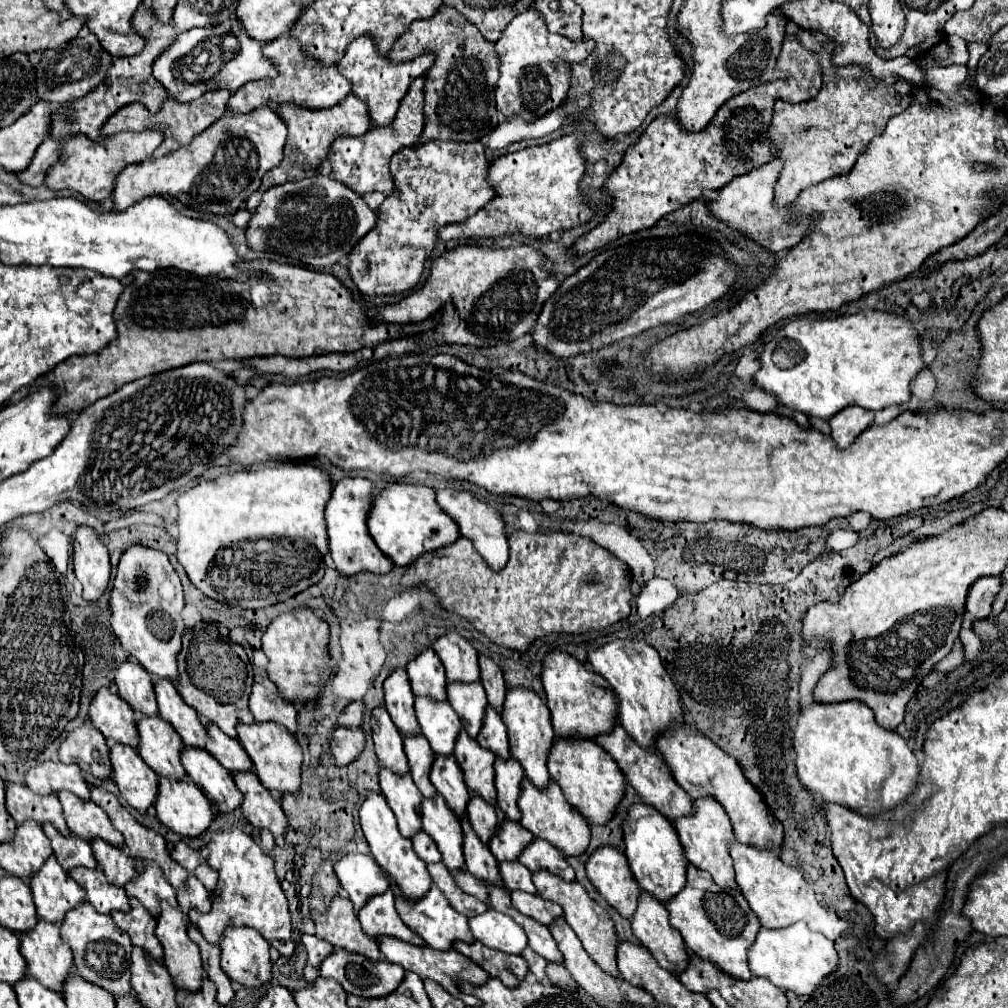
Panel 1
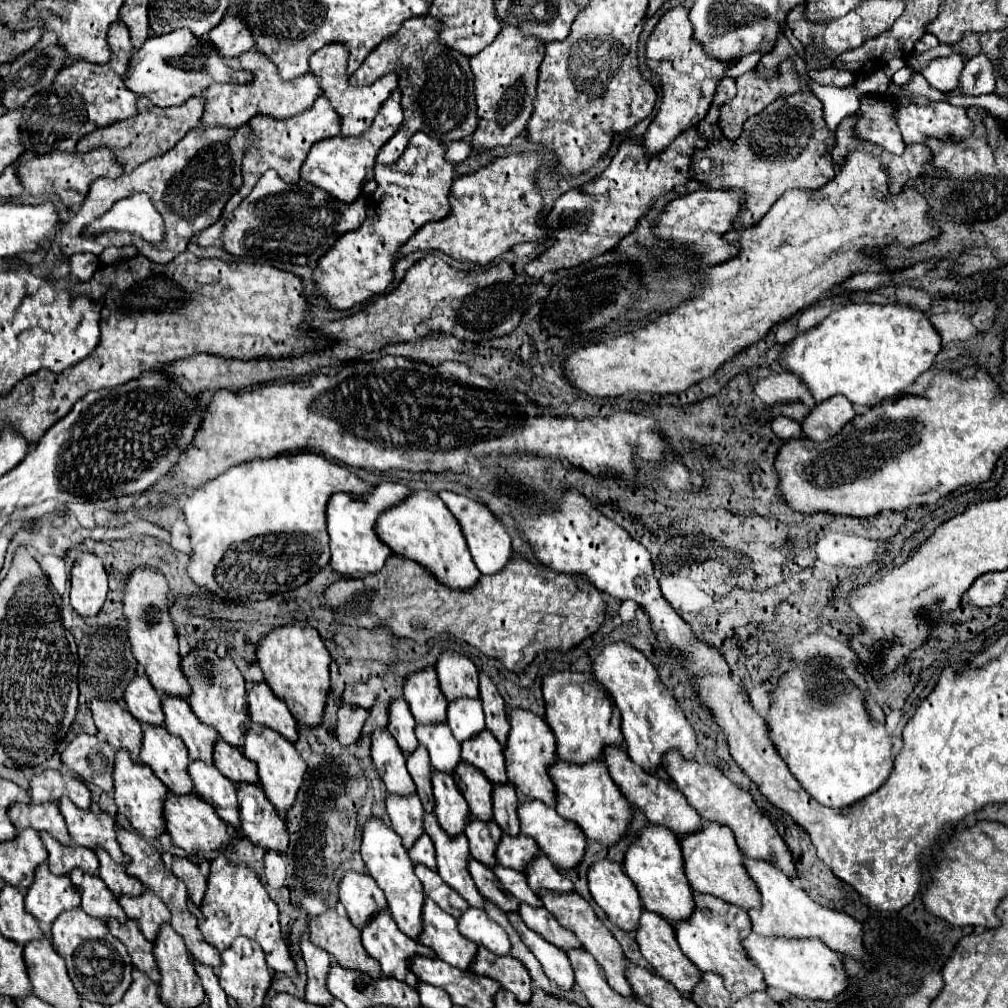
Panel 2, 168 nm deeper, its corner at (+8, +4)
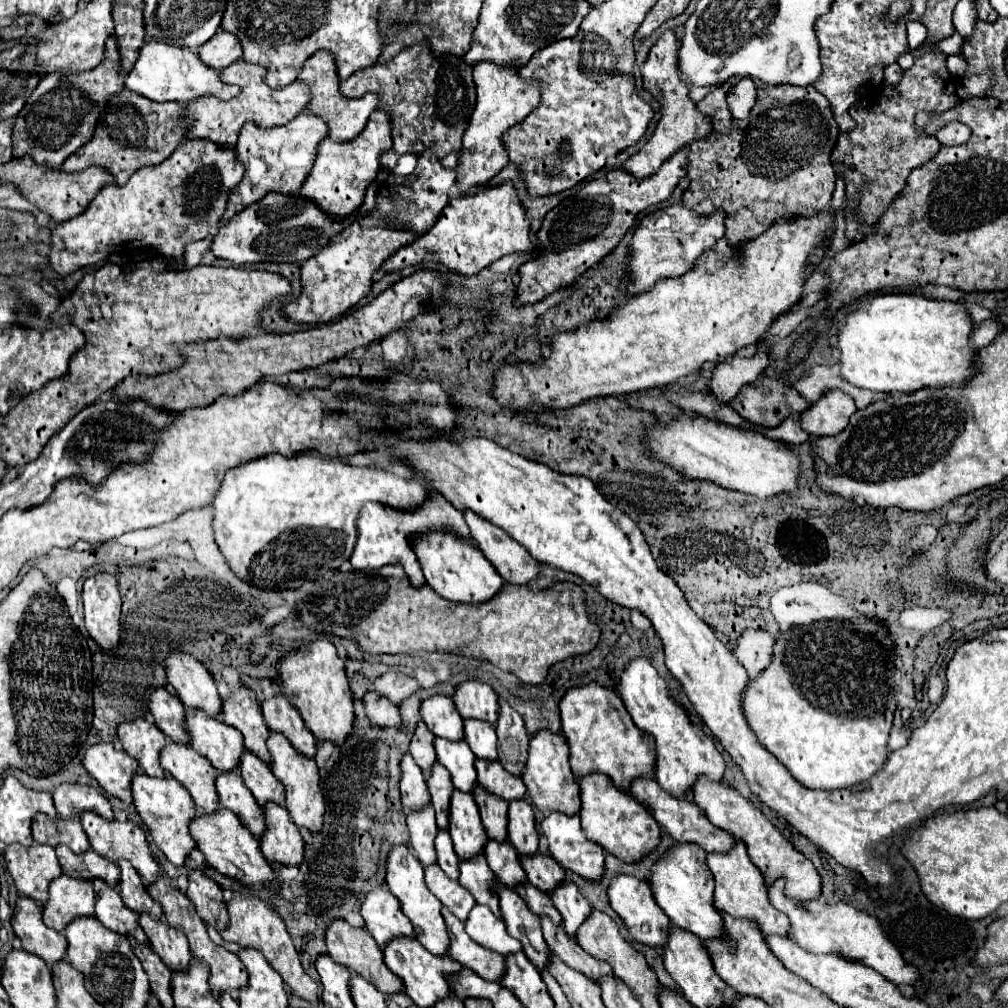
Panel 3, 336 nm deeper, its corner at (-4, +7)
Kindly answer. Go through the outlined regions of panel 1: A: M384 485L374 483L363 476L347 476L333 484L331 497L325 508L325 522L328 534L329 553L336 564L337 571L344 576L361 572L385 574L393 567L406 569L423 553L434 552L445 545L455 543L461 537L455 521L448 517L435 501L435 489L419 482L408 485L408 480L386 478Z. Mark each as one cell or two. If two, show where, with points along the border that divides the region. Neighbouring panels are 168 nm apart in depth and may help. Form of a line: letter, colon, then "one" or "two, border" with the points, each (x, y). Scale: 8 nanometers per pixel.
A: two, border (378, 484), (374, 488), (370, 507), (366, 515), (367, 531), (375, 545), (395, 565)

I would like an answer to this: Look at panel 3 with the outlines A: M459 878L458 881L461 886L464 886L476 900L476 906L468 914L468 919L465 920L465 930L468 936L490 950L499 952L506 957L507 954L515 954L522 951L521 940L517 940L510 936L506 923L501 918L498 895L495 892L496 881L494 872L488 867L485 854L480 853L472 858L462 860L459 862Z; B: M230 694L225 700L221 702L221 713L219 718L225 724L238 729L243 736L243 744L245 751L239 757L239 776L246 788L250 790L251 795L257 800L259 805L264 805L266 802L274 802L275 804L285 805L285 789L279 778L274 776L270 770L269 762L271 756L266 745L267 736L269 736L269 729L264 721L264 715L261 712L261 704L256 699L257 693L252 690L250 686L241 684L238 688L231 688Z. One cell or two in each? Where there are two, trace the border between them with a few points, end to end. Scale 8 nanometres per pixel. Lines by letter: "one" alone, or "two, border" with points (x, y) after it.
A: two, border (476, 903), (484, 904), (500, 917)
B: two, border (245, 749), (249, 749), (268, 763)

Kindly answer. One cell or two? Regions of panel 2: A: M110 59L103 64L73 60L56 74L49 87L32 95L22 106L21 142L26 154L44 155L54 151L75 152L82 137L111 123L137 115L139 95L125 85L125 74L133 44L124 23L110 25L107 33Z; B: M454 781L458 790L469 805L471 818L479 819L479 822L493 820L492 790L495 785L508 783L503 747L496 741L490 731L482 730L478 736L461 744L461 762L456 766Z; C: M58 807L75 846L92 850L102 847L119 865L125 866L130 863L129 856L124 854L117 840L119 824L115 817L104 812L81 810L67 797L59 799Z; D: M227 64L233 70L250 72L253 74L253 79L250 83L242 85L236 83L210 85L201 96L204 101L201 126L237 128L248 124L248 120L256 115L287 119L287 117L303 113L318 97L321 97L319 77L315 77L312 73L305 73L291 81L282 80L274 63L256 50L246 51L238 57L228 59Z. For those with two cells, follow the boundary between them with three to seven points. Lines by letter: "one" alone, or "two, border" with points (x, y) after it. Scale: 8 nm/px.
A: one
B: two, border (461, 762), (474, 766), (493, 785)
C: one
D: one

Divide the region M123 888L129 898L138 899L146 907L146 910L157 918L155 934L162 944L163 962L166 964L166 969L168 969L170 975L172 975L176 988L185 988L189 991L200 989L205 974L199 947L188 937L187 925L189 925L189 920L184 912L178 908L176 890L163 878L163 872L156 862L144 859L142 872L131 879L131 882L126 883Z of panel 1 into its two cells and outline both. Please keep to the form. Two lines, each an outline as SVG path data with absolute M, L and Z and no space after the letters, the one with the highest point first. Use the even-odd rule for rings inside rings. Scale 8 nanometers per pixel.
M149 859L143 860L142 872L123 888L129 898L138 899L155 918L160 913L161 900L178 907L176 890L163 878L163 872L156 862L151 862Z
M167 901L159 902L160 913L157 915L156 937L163 948L163 962L166 969L172 975L176 988L185 988L189 991L200 989L201 981L205 974L201 963L201 953L199 947L194 944L187 935L187 925L189 920L180 908L169 905Z

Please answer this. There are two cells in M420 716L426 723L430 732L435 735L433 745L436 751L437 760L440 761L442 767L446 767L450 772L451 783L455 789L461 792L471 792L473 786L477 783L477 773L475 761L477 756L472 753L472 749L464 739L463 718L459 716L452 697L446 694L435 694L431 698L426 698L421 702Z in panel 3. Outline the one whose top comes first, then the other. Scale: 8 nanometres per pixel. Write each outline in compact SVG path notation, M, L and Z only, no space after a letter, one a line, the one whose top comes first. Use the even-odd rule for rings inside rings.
M435 694L421 702L420 716L435 737L447 740L464 739L463 718L459 716L452 697Z
M435 737L433 741L437 760L450 772L451 783L461 792L471 792L477 783L475 761L477 756L466 740L447 740Z

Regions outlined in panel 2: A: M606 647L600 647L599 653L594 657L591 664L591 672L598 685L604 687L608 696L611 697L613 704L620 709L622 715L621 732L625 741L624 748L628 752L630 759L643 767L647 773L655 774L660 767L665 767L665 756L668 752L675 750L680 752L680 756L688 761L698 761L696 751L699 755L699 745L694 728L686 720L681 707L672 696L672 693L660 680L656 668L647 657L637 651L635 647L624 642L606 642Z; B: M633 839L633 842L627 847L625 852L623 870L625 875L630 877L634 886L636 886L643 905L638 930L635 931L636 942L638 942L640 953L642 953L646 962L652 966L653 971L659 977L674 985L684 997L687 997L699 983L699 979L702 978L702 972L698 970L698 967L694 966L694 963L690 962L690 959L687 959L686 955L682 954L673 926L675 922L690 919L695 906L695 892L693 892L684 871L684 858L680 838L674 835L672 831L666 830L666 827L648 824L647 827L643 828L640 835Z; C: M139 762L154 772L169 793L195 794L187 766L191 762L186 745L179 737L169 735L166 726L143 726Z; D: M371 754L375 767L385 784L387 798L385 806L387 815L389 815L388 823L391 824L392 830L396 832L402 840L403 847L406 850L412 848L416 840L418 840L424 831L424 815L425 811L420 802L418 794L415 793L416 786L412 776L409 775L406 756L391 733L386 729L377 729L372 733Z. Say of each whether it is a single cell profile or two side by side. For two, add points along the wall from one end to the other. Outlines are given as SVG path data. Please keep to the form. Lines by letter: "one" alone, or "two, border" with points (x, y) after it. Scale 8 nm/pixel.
A: one
B: two, border (643, 909), (656, 912), (672, 924)
C: one
D: two, border (414, 793), (404, 795), (387, 794)

